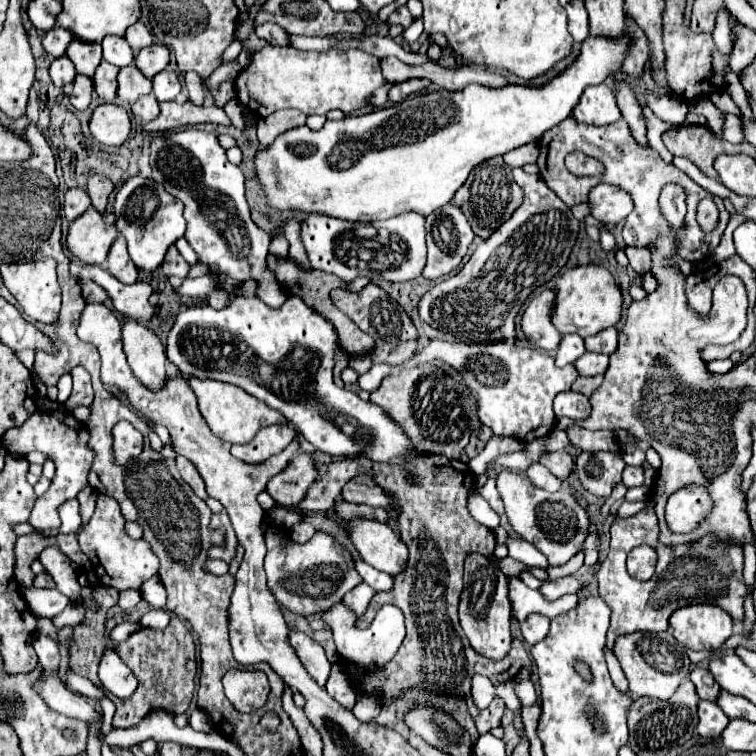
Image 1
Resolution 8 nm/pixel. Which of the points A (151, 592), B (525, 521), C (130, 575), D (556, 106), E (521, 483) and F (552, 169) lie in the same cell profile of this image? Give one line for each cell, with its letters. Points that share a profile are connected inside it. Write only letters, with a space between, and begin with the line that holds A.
A
B E
C
D
F

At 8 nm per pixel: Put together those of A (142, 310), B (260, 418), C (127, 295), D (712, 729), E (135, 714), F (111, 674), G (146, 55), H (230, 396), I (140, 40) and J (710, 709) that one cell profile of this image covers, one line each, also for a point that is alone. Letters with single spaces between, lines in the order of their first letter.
A C
B H
D J
E
F
G
I

